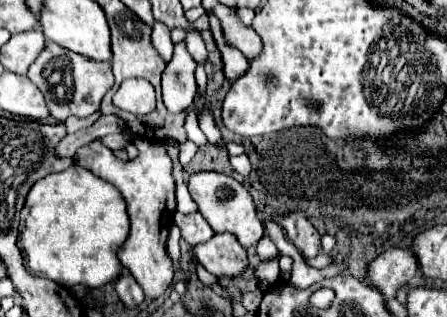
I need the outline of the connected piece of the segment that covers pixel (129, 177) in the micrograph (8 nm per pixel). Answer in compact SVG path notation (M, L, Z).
M101 139L81 147L73 159L77 165L87 167L101 179L113 183L127 203L131 231L125 243L119 249L119 261L127 265L137 283L143 287L147 299L155 299L165 293L173 279L173 263L167 255L165 241L169 237L173 213L175 213L175 179L173 179L173 161L163 149L161 143L149 139L135 139L135 147L139 149L137 159L119 161L109 147L101 143Z

